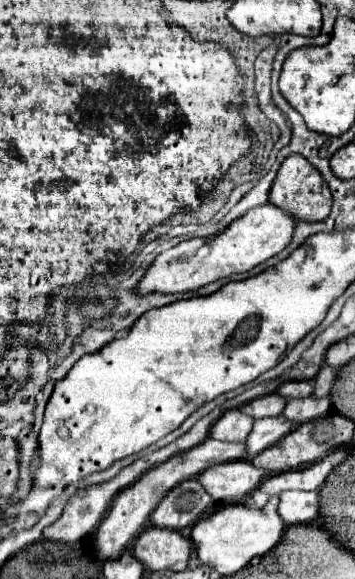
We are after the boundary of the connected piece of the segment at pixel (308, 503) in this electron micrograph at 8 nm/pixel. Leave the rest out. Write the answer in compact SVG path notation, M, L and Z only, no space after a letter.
M288 490L280 494L278 512L288 526L310 524L312 520L318 518L318 506L320 506L320 494L316 490L314 492Z

